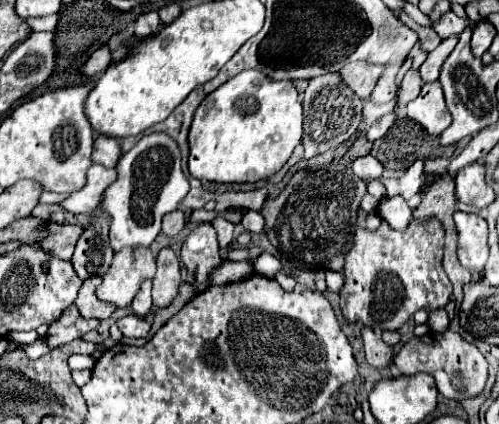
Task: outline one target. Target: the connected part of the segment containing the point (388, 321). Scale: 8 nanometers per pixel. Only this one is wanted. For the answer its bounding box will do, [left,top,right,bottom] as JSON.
[340,219,452,331]

